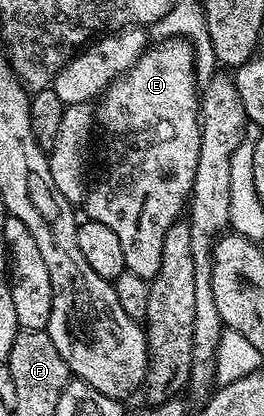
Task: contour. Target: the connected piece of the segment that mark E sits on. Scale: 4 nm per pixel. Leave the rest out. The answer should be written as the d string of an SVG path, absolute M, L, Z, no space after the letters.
M183 38L155 41L140 60L107 88L96 102L96 122L106 137L106 171L102 182L89 187L84 199L85 217L105 224L116 232L124 252L127 270L147 280L160 272L160 252L164 252L164 236L183 217L188 206L196 166L200 164L202 123L200 121L200 87L194 75L194 50Z

